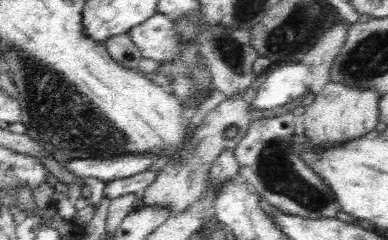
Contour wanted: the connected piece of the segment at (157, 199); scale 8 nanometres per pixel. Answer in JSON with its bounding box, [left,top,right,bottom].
[137,71,301,218]

